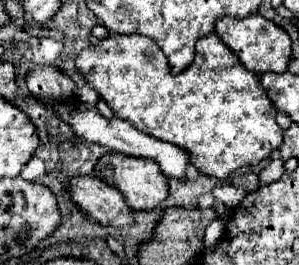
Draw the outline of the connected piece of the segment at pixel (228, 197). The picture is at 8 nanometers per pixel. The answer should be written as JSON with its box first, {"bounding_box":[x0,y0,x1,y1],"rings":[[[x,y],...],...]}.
{"bounding_box":[212,186,246,208],"rings":[[[218,186],[216,190],[212,190],[212,194],[216,196],[216,200],[218,200],[218,202],[226,204],[228,208],[236,208],[236,206],[238,206],[238,202],[246,196],[246,192],[244,192],[244,190],[234,188],[234,186]]]}

